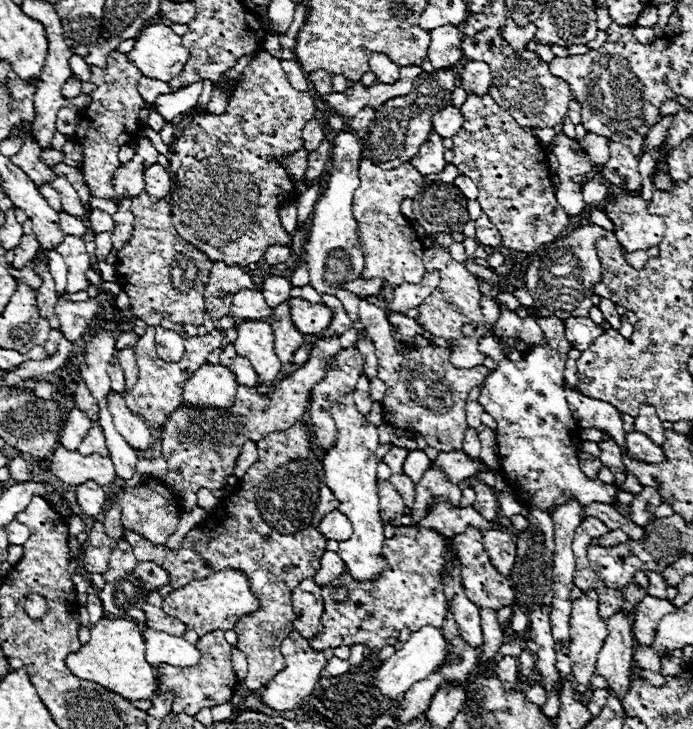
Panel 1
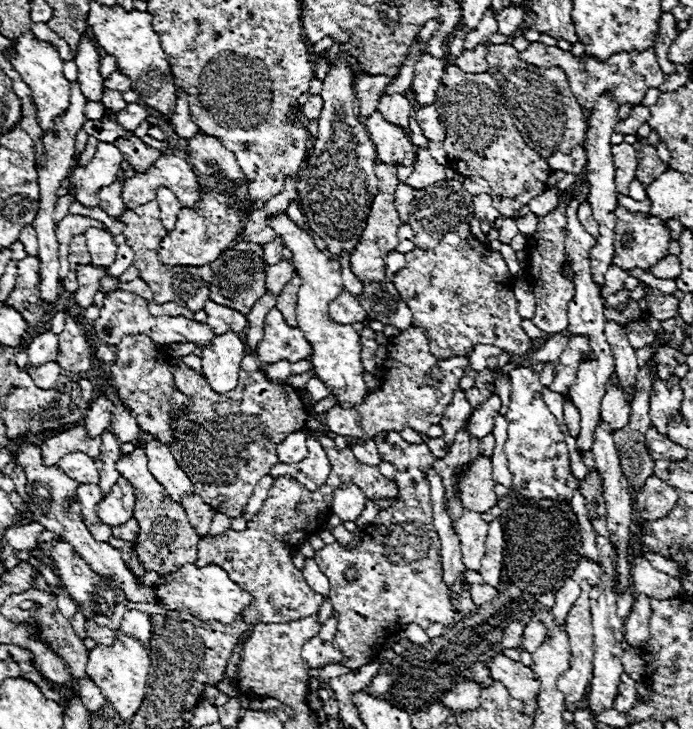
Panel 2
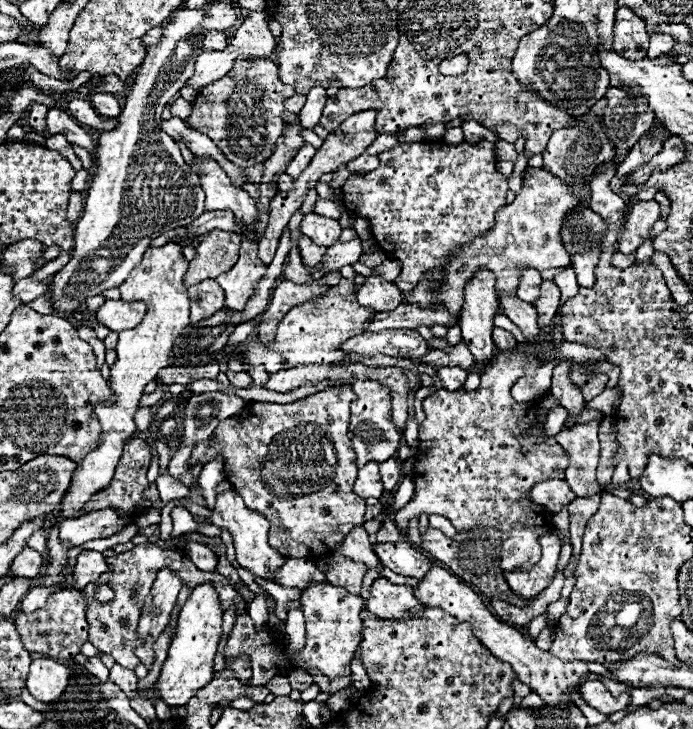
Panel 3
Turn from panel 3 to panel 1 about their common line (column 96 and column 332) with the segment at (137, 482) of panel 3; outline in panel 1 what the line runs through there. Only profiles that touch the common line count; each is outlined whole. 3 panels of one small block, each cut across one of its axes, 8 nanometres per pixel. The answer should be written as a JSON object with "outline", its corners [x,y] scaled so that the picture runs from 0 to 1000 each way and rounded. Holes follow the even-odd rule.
{"outline":[[[430,573],[413,593],[390,595],[372,606],[372,634],[352,650],[346,669],[320,683],[312,702],[294,716],[297,724],[280,724],[266,735],[260,754],[222,749],[196,730],[179,727],[193,763],[240,779],[245,790],[242,801],[251,809],[320,779],[343,779],[359,790],[361,807],[375,823],[375,834],[349,845],[338,859],[343,892],[358,903],[358,925],[335,955],[341,974],[361,949],[384,941],[413,914],[404,886],[424,864],[418,818],[436,796],[459,785],[462,765],[470,757],[470,738],[459,727],[459,719],[482,697],[488,697],[488,686],[468,664],[468,645],[450,612],[447,582]]]}

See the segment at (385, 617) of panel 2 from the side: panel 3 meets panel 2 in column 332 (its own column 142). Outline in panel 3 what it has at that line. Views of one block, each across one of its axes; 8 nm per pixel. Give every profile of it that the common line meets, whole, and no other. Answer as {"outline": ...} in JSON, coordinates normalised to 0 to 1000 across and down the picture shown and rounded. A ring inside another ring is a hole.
{"outline":[[[211,743],[211,746],[193,749],[190,754],[185,754],[179,760],[153,765],[153,772],[157,775],[156,782],[137,800],[130,800],[121,807],[121,815],[124,815],[124,850],[127,850],[127,859],[130,859],[127,861],[127,878],[141,892],[165,900],[167,911],[173,911],[179,916],[193,919],[199,914],[199,908],[202,908],[196,903],[196,897],[193,897],[193,892],[199,886],[205,886],[205,878],[199,878],[199,872],[196,872],[199,850],[202,850],[202,840],[205,840],[208,823],[211,823],[211,818],[214,818],[214,812],[219,807],[219,798],[225,796],[225,787],[237,776],[242,776],[263,796],[263,804],[271,804],[274,809],[283,807],[283,804],[289,804],[289,801],[294,801],[294,798],[306,798],[309,807],[315,809],[317,831],[320,831],[323,840],[338,831],[338,842],[341,845],[358,842],[358,829],[352,823],[346,823],[343,812],[329,801],[329,796],[320,787],[315,787],[315,785],[289,785],[277,774],[277,768],[271,768],[271,760],[266,760],[263,752],[234,754],[228,746],[214,746]],[[150,798],[162,801],[162,809],[167,812],[167,820],[162,826],[144,829],[136,819],[140,805],[150,801]]]}

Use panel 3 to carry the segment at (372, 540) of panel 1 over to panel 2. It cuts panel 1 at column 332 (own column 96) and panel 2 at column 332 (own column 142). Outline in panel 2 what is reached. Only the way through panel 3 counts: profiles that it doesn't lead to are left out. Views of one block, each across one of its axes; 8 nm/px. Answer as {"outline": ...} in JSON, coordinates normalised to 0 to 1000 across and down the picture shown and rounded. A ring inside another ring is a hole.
{"outline":[[[410,291],[390,296],[387,307],[395,313],[401,324],[407,324],[410,337],[421,343],[418,362],[424,362],[424,370],[436,381],[436,395],[430,401],[430,444],[436,455],[442,455],[442,464],[447,466],[447,472],[453,472],[453,488],[447,488],[453,513],[473,532],[479,532],[479,540],[488,543],[491,557],[511,560],[531,540],[531,529],[522,521],[525,508],[519,497],[519,461],[508,450],[508,444],[488,444],[473,431],[476,414],[496,395],[494,379],[491,379],[491,359],[485,354],[476,354],[479,348],[473,343],[459,343],[450,321],[444,316],[436,316]]]}

